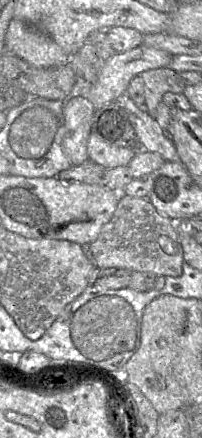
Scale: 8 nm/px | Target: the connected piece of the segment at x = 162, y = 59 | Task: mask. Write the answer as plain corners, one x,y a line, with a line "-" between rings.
144,45
115,53
110,59
102,62
96,82
89,90
88,100
95,110
118,100
126,94
132,78
147,70
167,67
172,57
164,50

